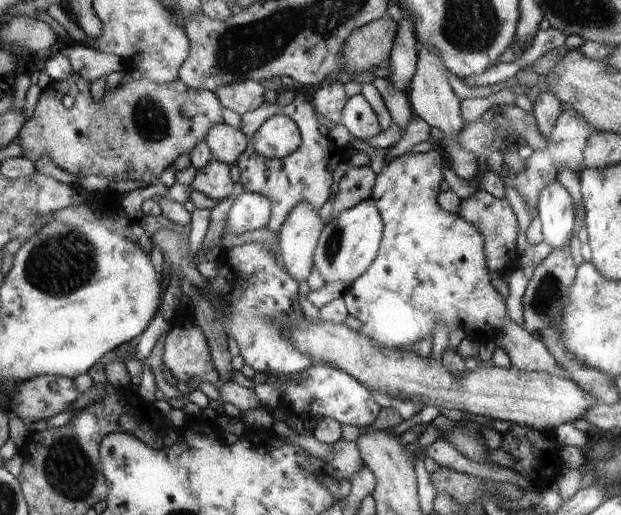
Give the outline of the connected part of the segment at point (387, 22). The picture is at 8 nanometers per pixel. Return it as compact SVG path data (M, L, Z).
M389 16L372 20L368 24L356 28L346 40L346 44L342 46L344 69L348 69L350 72L366 72L377 68L381 62L386 65L394 47L394 40L397 38L397 30L397 22Z

